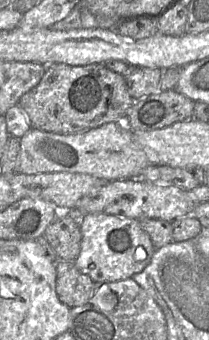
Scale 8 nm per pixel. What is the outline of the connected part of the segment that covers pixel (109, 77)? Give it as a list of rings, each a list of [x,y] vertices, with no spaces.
[[[56,63],[45,66],[45,73],[38,85],[19,101],[34,128],[58,134],[83,132],[119,121],[134,102],[128,93],[125,77],[110,70],[105,64]]]

